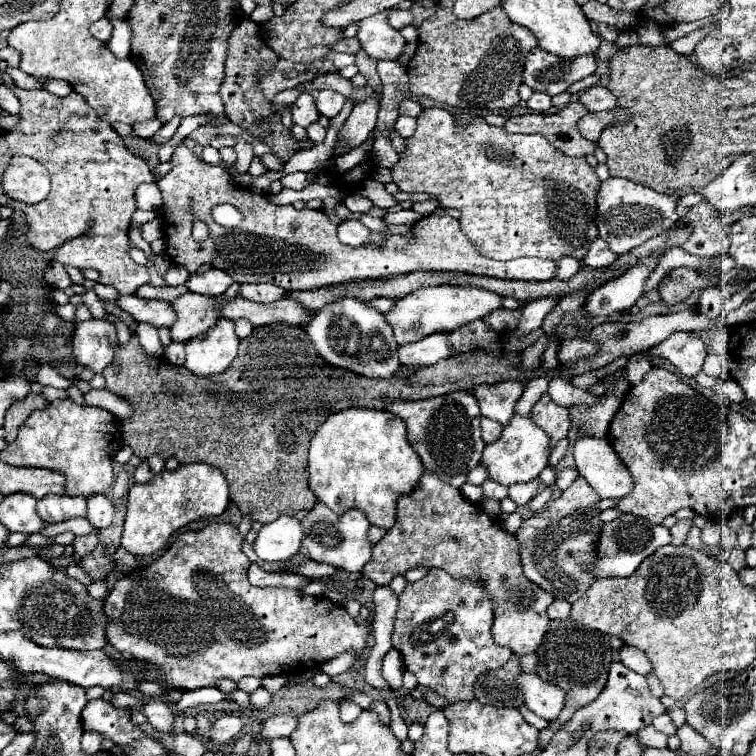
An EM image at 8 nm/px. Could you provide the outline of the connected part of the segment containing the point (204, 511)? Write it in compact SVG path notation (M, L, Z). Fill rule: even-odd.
M207 463L181 465L175 471L161 471L149 483L135 483L127 497L125 529L121 547L129 553L143 557L163 549L169 537L181 527L199 521L219 517L229 503L229 485L225 475Z

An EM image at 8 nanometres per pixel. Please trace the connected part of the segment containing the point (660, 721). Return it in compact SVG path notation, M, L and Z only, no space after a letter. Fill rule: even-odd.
M667 713L661 715L661 717L655 717L651 725L653 725L657 731L661 731L661 733L675 733L675 725L673 725L673 721L671 721L671 717L669 717Z

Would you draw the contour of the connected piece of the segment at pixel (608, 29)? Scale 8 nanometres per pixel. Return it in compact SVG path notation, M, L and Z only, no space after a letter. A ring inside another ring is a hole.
M597 23L597 33L599 33L601 39L605 39L609 43L613 43L619 37L619 31L615 27L611 27L611 25L605 25L605 23Z

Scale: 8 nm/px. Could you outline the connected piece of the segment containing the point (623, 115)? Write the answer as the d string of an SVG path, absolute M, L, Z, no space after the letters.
M613 109L613 111L601 111L601 113L589 113L579 121L579 129L583 137L589 137L589 141L597 141L601 133L617 123L629 123L631 113L627 109Z

